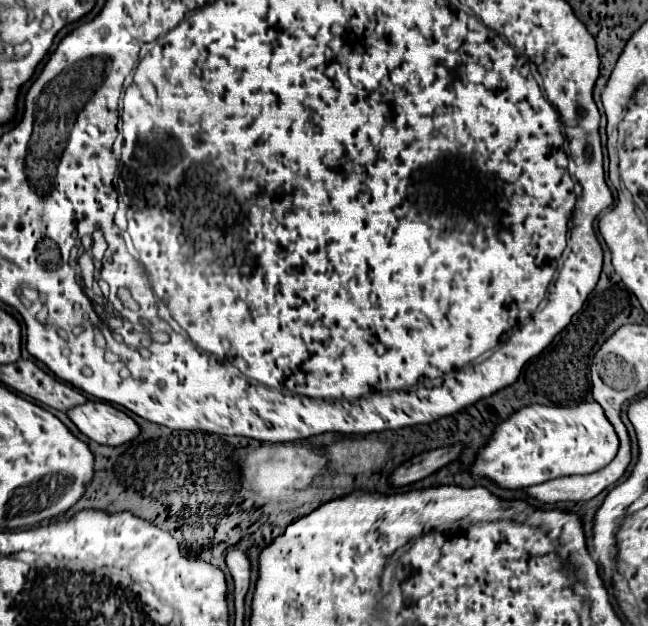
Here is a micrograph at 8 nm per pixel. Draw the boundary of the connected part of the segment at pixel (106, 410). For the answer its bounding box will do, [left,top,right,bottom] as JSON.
[68,400,140,446]

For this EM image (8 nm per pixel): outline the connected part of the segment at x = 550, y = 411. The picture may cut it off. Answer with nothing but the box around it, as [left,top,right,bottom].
[470,402,620,488]

